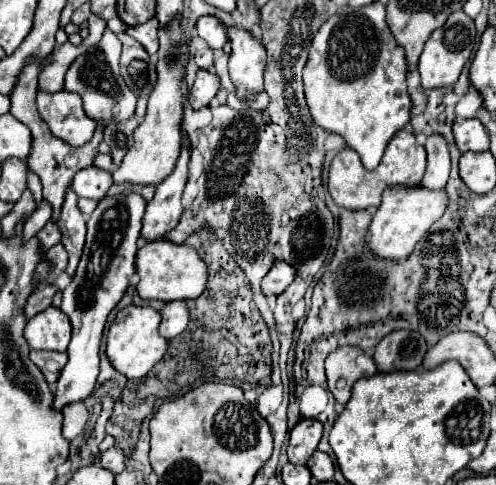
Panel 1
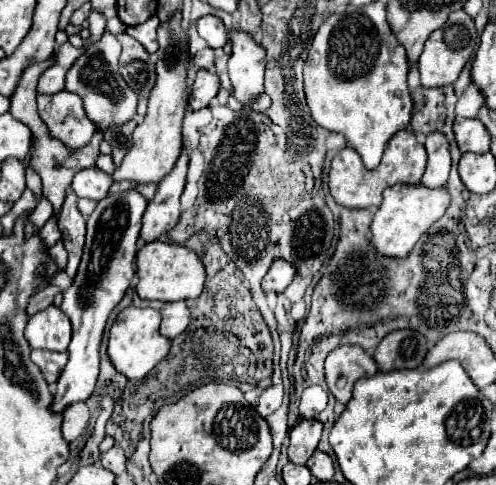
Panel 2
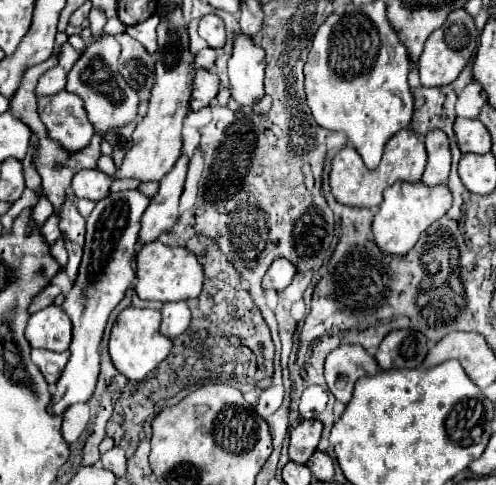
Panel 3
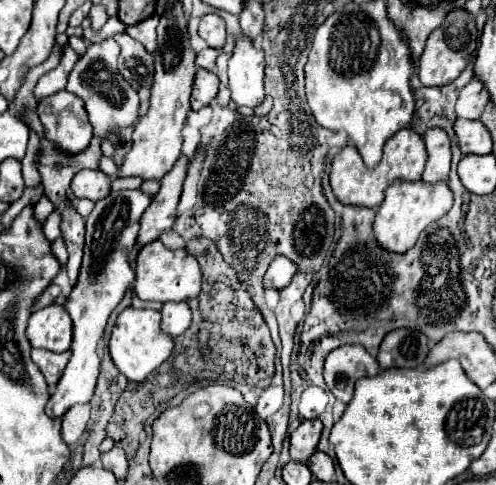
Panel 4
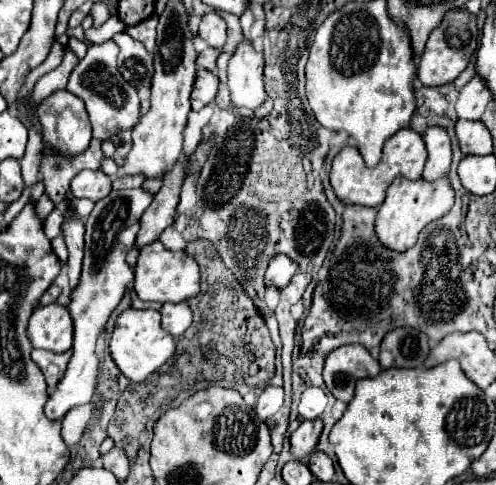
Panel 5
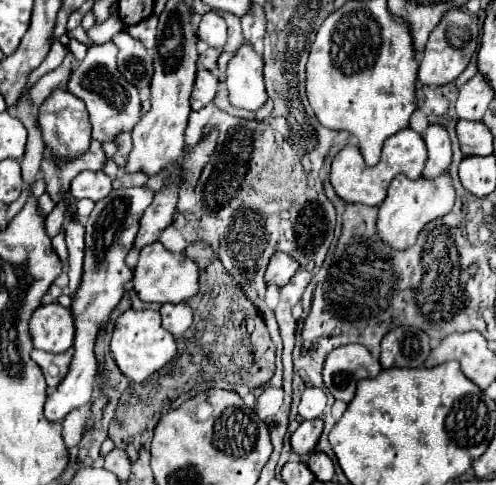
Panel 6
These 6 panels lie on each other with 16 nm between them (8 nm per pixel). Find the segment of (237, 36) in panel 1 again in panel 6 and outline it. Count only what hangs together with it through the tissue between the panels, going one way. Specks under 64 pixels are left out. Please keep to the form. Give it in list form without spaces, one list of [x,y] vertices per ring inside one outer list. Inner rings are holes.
[[[244,42],[228,62],[226,70],[226,86],[232,106],[256,112],[266,102],[268,96],[264,90],[262,68],[262,54],[258,54],[250,44]]]

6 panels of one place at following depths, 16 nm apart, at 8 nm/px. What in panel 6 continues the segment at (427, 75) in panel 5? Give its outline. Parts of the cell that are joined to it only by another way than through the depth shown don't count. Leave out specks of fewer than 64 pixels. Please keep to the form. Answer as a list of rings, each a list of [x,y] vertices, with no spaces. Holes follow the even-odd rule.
[[[450,10],[444,14],[442,22],[432,30],[426,50],[418,66],[418,80],[424,86],[444,86],[458,78],[458,74],[468,66],[472,54],[478,48],[478,18],[468,10]]]

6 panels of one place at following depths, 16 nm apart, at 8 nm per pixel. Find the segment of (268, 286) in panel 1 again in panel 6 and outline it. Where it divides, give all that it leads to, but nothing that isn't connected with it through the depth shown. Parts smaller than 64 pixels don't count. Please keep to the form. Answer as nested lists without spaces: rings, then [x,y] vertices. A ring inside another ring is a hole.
[[[276,252],[268,264],[264,280],[266,280],[266,284],[276,284],[278,288],[282,288],[296,274],[296,270],[298,270],[298,264],[294,258],[290,258],[284,252]]]

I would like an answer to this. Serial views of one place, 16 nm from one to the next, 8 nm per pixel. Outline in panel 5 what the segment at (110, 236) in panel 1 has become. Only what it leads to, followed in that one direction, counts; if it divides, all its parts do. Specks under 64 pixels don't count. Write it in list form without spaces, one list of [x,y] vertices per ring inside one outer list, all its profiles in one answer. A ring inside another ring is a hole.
[[[142,188],[134,190],[116,190],[106,198],[98,200],[94,210],[86,220],[86,246],[84,246],[84,262],[80,272],[80,282],[70,294],[70,302],[66,310],[74,320],[74,342],[72,342],[72,358],[68,368],[58,382],[56,390],[50,394],[46,404],[46,416],[52,420],[62,420],[64,414],[78,406],[86,404],[94,396],[94,382],[100,372],[100,358],[96,354],[96,342],[104,332],[108,316],[122,300],[126,286],[134,280],[134,268],[128,266],[126,256],[134,248],[136,234],[140,230],[140,216],[150,206],[152,194]]]

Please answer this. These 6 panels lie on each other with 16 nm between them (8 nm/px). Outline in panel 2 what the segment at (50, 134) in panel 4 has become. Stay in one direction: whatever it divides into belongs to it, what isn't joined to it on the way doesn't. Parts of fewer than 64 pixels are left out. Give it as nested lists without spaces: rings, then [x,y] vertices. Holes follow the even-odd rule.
[[[66,90],[38,94],[38,114],[48,124],[50,134],[70,148],[86,146],[96,130],[82,108],[82,98]]]

